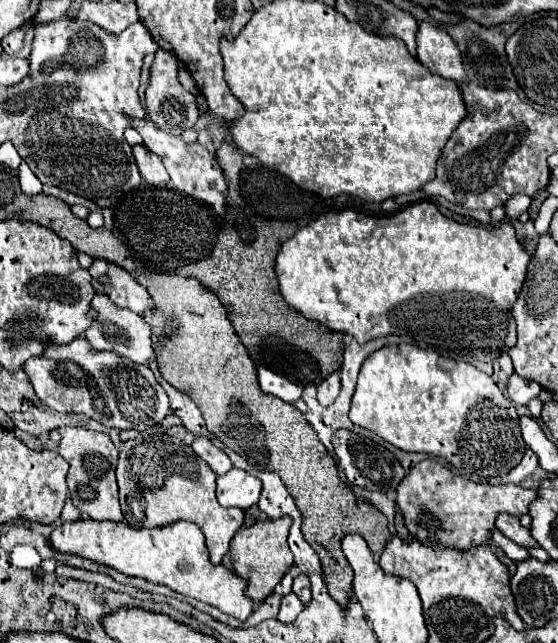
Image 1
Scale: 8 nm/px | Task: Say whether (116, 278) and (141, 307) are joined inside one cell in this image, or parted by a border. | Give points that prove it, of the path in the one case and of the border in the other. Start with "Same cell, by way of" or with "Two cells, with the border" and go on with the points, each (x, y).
Same cell, by way of (129, 289)

